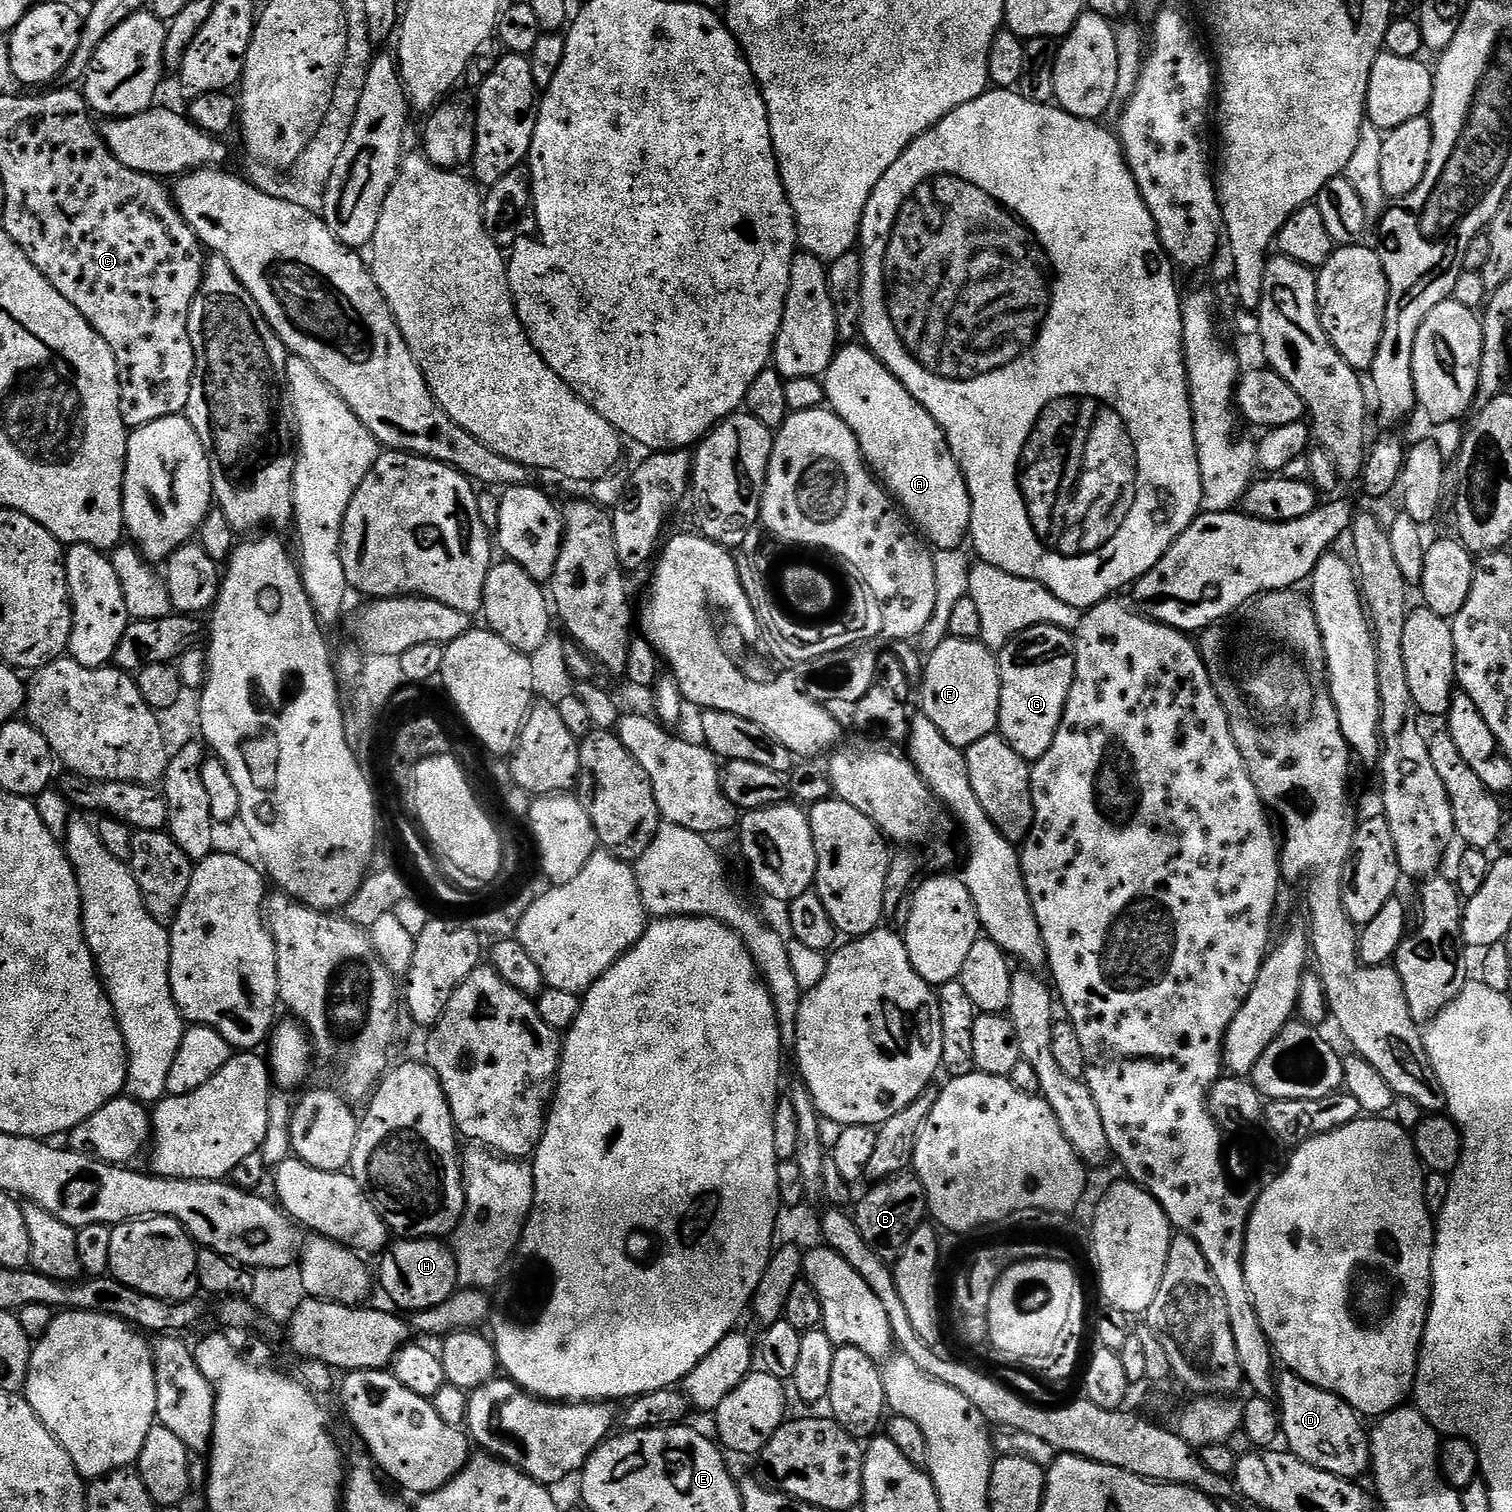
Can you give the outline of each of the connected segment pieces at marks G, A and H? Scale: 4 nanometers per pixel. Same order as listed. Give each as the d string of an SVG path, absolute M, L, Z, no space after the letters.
M1045 626L1026 630L1019 638L999 649L1000 661L1000 726L999 735L1024 760L1041 760L1050 750L1058 734L1058 726L1064 717L1066 702L1070 698L1072 683L1076 677L1076 637L1069 629Z
M848 342L837 351L836 357L833 358L832 364L828 367L827 372L822 377L824 385L824 394L826 397L826 404L831 411L835 412L837 416L842 418L842 422L846 422L846 426L850 426L850 430L858 438L860 449L864 455L864 461L867 462L869 468L877 477L882 478L882 483L890 493L893 500L900 505L905 516L909 521L922 533L923 539L927 541L933 549L939 550L942 548L960 548L965 543L966 537L969 535L972 527L972 499L968 493L968 484L964 480L964 472L960 469L960 463L954 458L954 454L948 445L946 434L940 428L940 423L929 414L924 407L922 407L915 398L907 392L902 386L902 382L897 378L893 372L890 371L884 363L879 360L876 355L870 351L863 343Z
M400 1238L379 1257L379 1260L381 1259L380 1276L378 1272L379 1287L380 1284L384 1287L385 1294L397 1304L397 1306L395 1305L397 1309L405 1308L405 1310L400 1310L408 1314L430 1310L434 1306L446 1302L457 1292L458 1285L460 1284L460 1275L458 1274L458 1266L456 1265L456 1253L449 1245L447 1248L444 1244L447 1243L440 1238L433 1238L431 1240L405 1240Z

